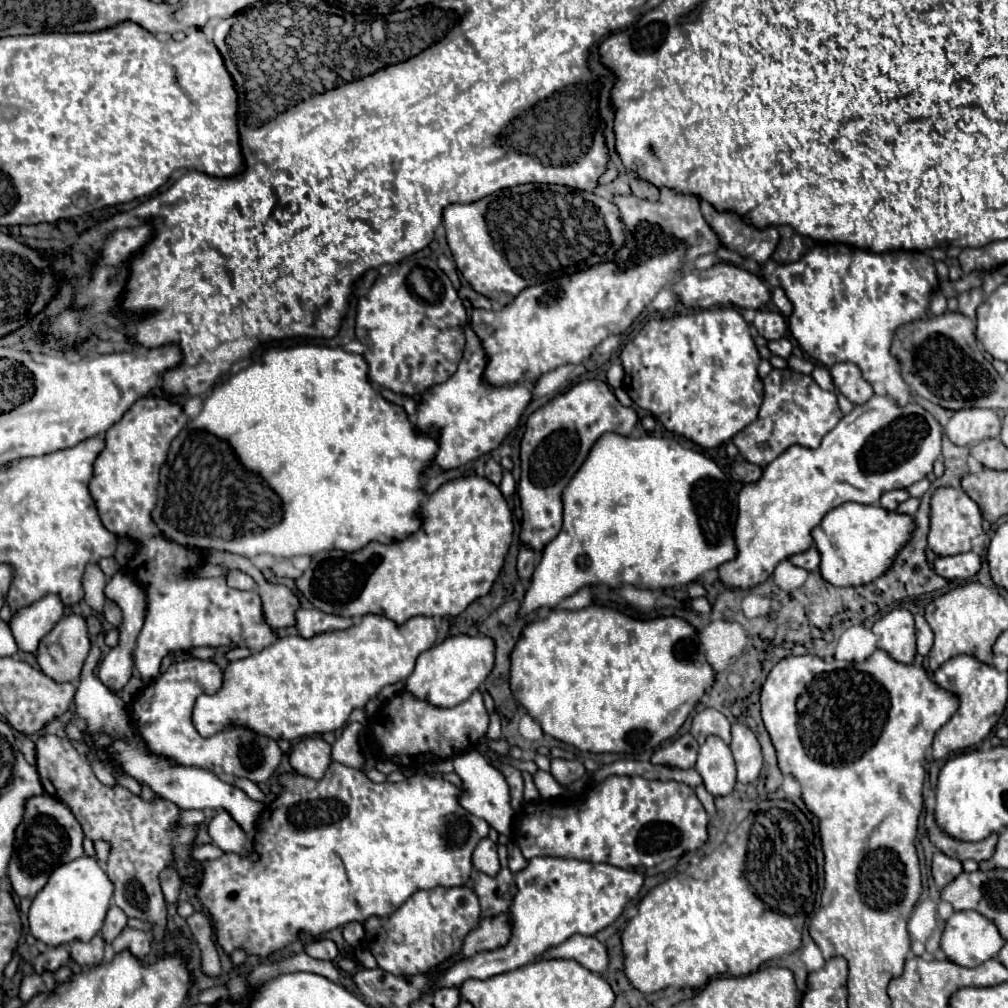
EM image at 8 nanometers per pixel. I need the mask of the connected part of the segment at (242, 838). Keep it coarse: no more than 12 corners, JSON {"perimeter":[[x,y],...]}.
{"perimeter":[[225,810],[209,822],[209,836],[225,852],[239,854],[245,830]]}

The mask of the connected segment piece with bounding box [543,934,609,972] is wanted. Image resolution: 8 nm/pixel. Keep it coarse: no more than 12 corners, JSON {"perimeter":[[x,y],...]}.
{"perimeter":[[571,936],[543,958],[571,958],[603,972],[609,964],[605,944],[595,936]]}

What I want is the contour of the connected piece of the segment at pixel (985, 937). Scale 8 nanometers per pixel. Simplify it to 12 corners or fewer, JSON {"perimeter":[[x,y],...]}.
{"perimeter":[[955,912],[941,948],[959,966],[997,956],[1005,940],[993,920]]}

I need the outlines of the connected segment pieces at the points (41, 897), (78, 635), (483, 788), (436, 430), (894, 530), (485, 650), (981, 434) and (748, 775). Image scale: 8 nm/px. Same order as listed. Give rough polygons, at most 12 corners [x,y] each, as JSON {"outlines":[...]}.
{"outlines":[[[93,858],[63,864],[31,904],[47,946],[89,942],[113,884]],[[63,616],[37,662],[55,682],[77,682],[91,640],[87,620]],[[477,750],[457,756],[459,804],[499,834],[513,808],[503,772]],[[475,332],[457,372],[425,391],[415,428],[441,472],[495,450],[531,400],[483,380]],[[847,502],[813,540],[821,576],[861,586],[885,574],[915,518]],[[457,634],[417,658],[405,688],[439,708],[491,674],[495,642]],[[959,410],[945,426],[957,446],[997,438],[993,410]],[[733,724],[731,752],[737,780],[755,782],[761,746],[745,724]]]}

